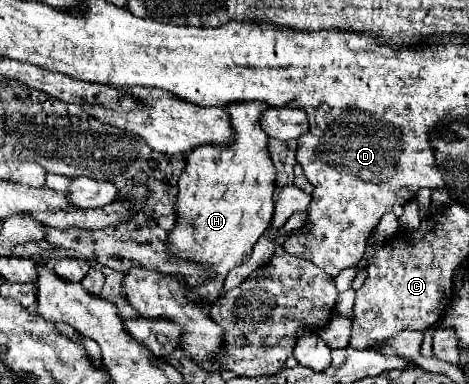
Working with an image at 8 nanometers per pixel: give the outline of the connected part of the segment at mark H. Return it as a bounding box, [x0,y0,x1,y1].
[168,102,274,306]

